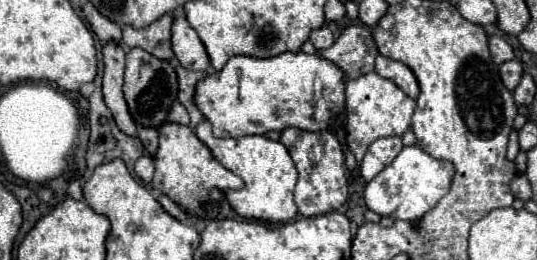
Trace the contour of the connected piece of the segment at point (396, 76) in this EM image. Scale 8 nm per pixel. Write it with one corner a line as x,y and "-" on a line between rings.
378,55
378,57
376,57
376,73
378,73
380,77
384,77
384,79
394,81
408,97
412,97
412,99
418,97
418,93
420,93
418,81
416,81
416,77
414,77
414,73
410,71
408,65

